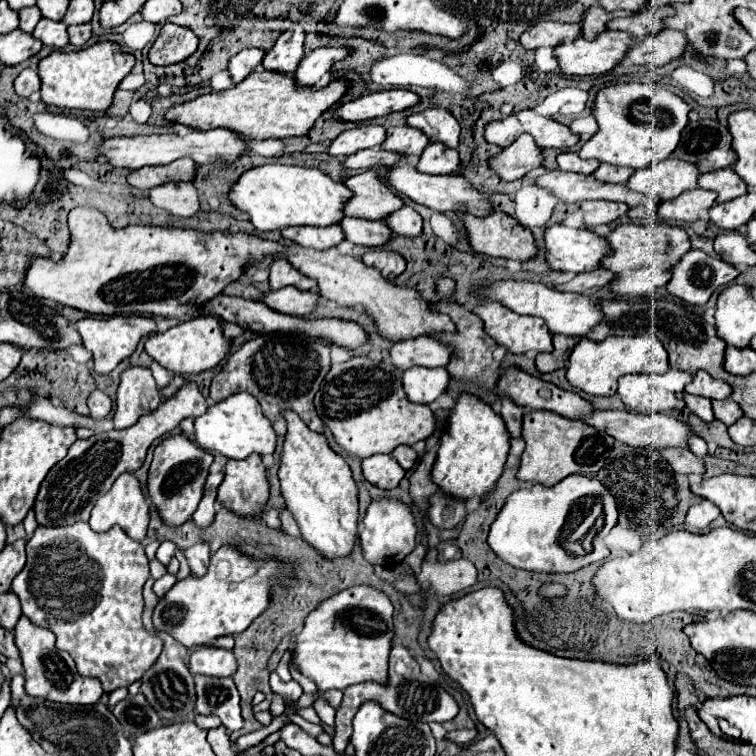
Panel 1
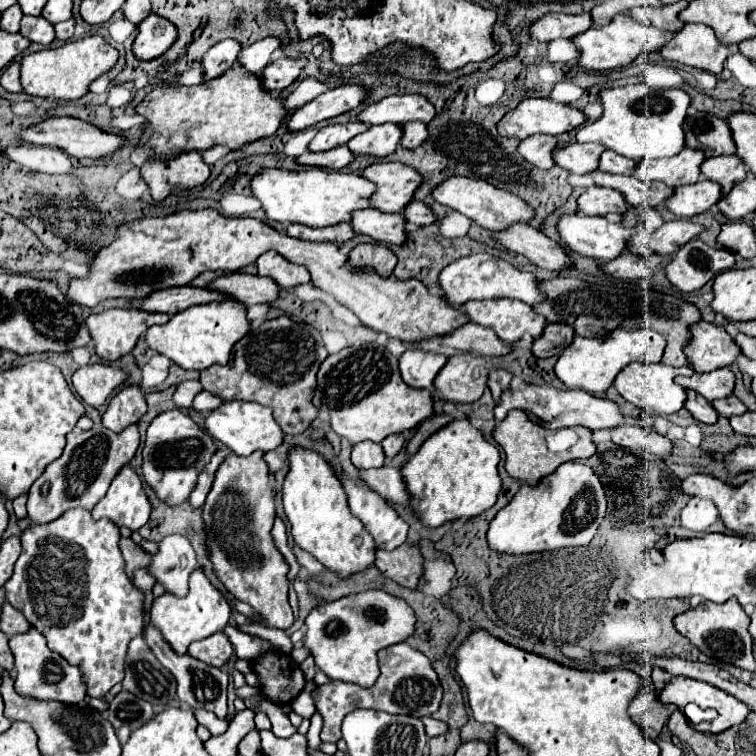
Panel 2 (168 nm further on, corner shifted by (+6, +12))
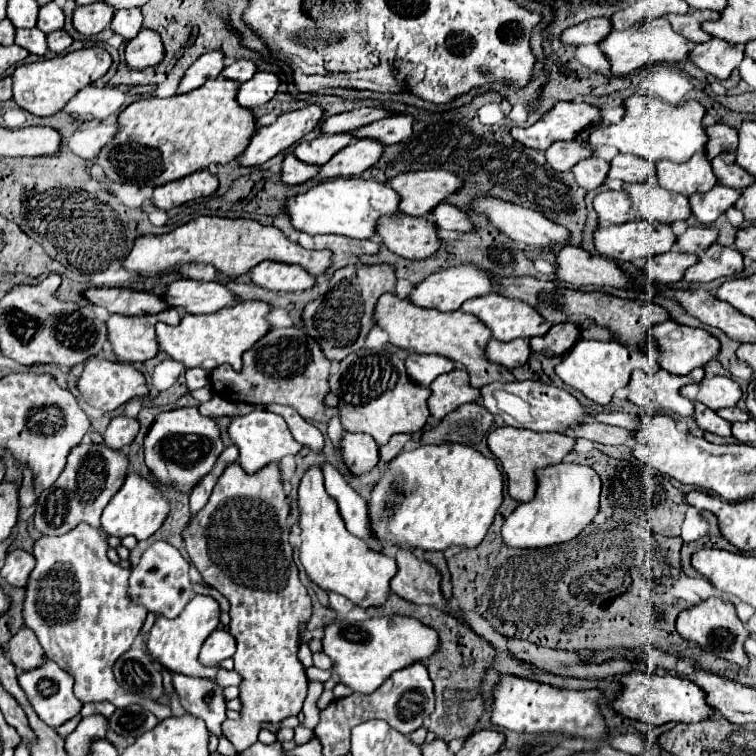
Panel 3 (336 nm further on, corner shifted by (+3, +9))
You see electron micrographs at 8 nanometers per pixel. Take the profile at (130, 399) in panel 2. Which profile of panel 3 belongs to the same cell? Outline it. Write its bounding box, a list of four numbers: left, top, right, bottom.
[104,415,138,451]

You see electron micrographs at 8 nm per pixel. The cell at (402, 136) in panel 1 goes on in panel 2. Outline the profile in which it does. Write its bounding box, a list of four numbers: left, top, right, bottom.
[347,124,401,156]

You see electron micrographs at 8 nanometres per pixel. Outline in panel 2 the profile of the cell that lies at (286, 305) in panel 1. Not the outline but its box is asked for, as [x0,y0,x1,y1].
[209,274,281,306]

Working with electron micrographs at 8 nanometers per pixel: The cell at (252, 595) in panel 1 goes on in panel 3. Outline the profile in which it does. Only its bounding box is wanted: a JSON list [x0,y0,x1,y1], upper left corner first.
[146,595,220,679]

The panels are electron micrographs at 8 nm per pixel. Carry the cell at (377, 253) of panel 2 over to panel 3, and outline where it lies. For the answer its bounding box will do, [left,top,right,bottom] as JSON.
[302,265,396,361]

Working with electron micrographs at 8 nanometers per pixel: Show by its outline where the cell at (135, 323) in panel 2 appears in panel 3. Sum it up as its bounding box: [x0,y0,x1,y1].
[108,309,180,361]

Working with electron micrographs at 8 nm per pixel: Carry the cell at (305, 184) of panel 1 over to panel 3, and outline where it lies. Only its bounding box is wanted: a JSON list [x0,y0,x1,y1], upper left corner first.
[288,177,400,239]

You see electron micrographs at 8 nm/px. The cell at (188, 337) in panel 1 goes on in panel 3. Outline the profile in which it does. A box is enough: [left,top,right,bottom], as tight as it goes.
[156,301,272,371]

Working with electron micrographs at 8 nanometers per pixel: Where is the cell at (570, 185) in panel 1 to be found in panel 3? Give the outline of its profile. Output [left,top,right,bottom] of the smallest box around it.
[624,183,692,223]

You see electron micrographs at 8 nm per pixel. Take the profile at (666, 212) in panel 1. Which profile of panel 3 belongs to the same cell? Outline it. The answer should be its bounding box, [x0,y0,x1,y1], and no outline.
[690,185,742,223]

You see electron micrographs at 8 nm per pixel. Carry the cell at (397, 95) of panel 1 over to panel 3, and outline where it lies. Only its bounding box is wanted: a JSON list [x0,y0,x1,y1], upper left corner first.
[238,105,322,167]

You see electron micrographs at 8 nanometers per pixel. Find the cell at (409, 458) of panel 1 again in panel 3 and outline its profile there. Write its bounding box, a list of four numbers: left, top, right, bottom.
[380,435,410,461]

